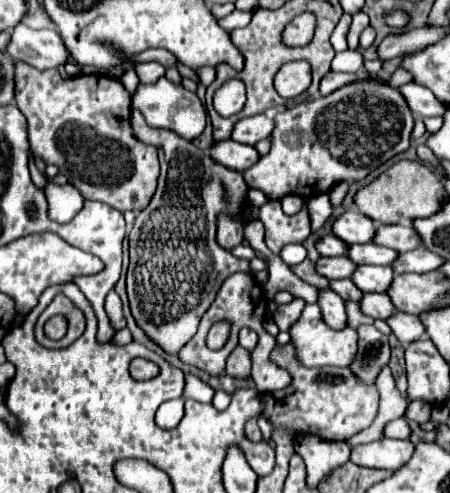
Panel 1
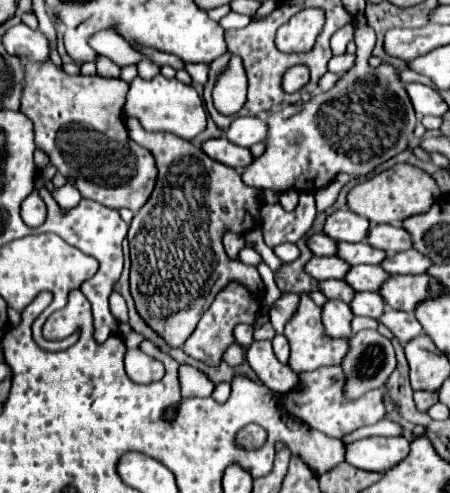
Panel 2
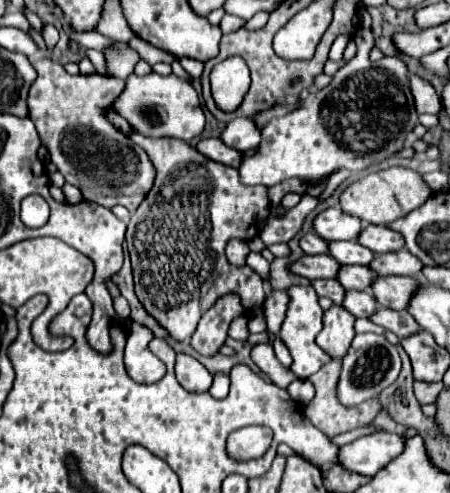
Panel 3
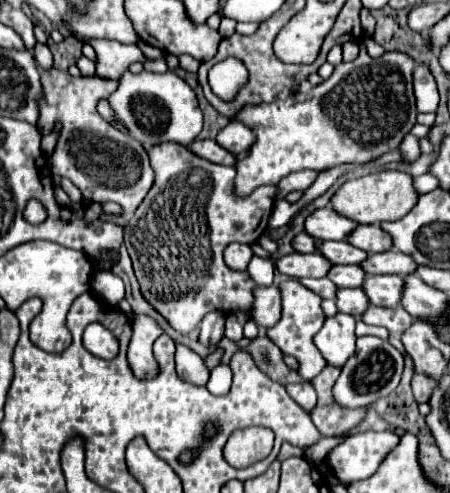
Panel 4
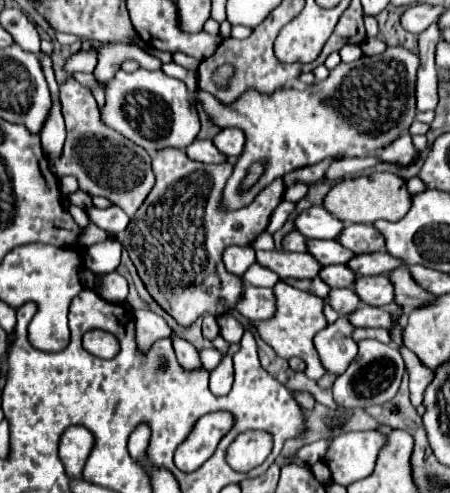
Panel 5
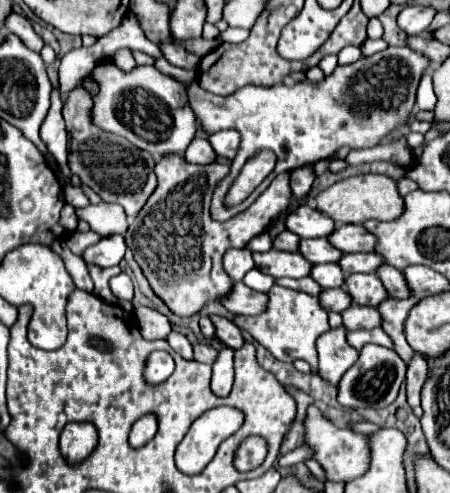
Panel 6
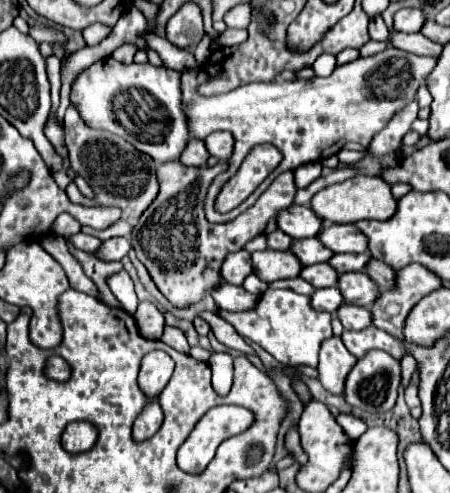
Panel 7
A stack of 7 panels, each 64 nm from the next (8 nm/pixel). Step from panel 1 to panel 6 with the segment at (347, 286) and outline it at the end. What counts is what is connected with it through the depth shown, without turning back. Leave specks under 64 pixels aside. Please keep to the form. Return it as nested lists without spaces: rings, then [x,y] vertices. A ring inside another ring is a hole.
[[[280,278],[280,280],[276,280],[278,284],[282,284],[282,286],[288,286],[288,288],[294,288],[294,290],[304,290],[304,292],[308,292],[308,294],[314,294],[314,296],[318,296],[318,294],[322,294],[322,286],[314,280],[314,278],[300,278],[300,280],[292,280],[292,278]]]

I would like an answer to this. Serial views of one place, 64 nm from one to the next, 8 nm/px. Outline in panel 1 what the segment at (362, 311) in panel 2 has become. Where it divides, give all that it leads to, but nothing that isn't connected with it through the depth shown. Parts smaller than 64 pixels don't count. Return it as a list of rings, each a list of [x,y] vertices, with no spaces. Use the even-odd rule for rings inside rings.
[[[364,294],[360,304],[362,304],[362,312],[372,318],[388,320],[396,312],[388,294]]]

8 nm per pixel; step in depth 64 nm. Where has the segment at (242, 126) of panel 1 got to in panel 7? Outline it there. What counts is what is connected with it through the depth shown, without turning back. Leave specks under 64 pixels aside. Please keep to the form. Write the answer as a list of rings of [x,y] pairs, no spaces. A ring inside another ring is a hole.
[[[212,132],[208,138],[204,138],[204,142],[212,156],[224,162],[230,160],[232,150],[234,150],[234,136],[230,132]]]

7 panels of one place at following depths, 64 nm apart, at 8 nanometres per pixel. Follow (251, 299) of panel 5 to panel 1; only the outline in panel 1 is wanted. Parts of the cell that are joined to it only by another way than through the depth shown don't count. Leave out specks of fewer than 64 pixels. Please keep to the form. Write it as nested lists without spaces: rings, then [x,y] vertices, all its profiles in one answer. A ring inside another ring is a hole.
[[[294,298],[294,302],[278,306],[278,310],[274,312],[274,320],[276,320],[278,328],[280,330],[290,330],[298,322],[304,306],[306,306],[306,302],[302,298]]]

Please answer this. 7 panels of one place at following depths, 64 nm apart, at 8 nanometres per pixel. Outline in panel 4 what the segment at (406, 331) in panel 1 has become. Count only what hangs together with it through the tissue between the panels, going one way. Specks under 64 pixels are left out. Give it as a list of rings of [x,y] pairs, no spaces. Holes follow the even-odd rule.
[[[370,306],[368,312],[362,316],[362,320],[366,324],[374,324],[374,326],[384,326],[388,328],[390,334],[402,334],[412,326],[412,316],[408,312],[404,312],[404,308],[376,308]]]

